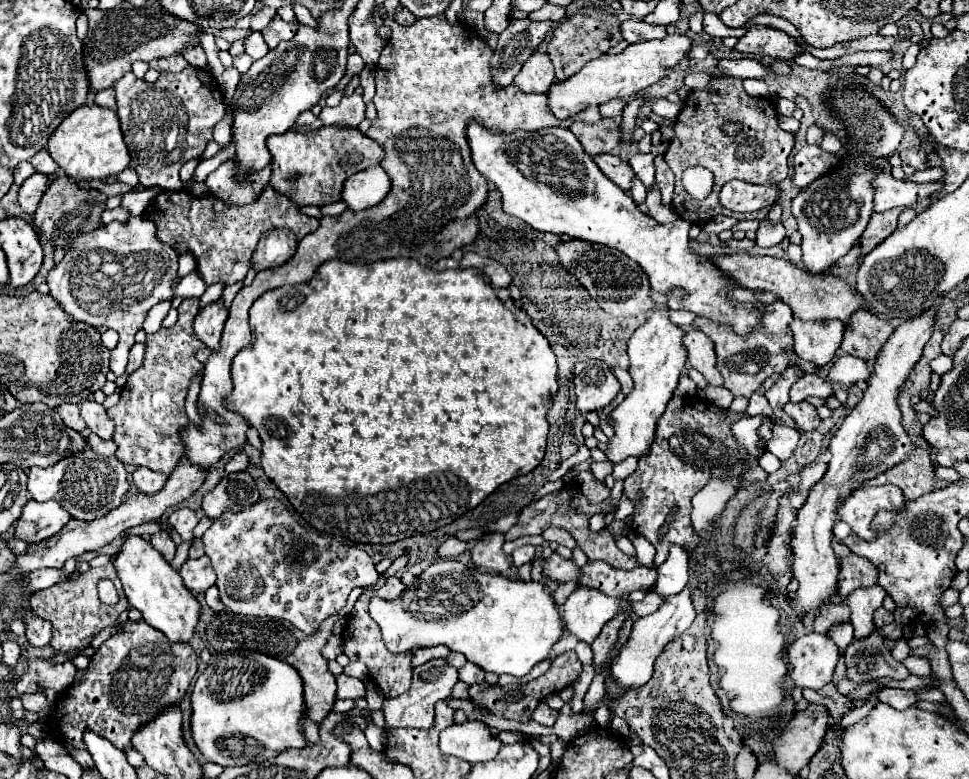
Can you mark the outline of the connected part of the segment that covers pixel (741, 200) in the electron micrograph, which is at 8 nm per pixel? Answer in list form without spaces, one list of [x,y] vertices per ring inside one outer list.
[[[741,180],[726,183],[719,194],[720,204],[734,212],[750,212],[751,207],[771,206],[780,196],[778,186],[758,186]]]

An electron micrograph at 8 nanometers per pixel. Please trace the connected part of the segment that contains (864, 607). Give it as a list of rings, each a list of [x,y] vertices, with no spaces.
[[[870,586],[870,588],[858,588],[848,594],[846,604],[852,606],[854,610],[854,638],[868,638],[868,634],[874,630],[872,614],[876,608],[882,606],[886,592],[880,586]]]

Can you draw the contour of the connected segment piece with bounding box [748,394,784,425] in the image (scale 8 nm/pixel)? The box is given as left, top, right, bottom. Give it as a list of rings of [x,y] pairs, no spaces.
[[[752,394],[750,400],[748,400],[748,414],[754,416],[757,414],[764,414],[768,416],[776,425],[784,425],[782,421],[777,419],[774,414],[772,414],[772,408],[768,404],[768,400],[760,394]]]

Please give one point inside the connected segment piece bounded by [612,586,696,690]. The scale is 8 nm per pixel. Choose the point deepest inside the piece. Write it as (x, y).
(634, 667)

